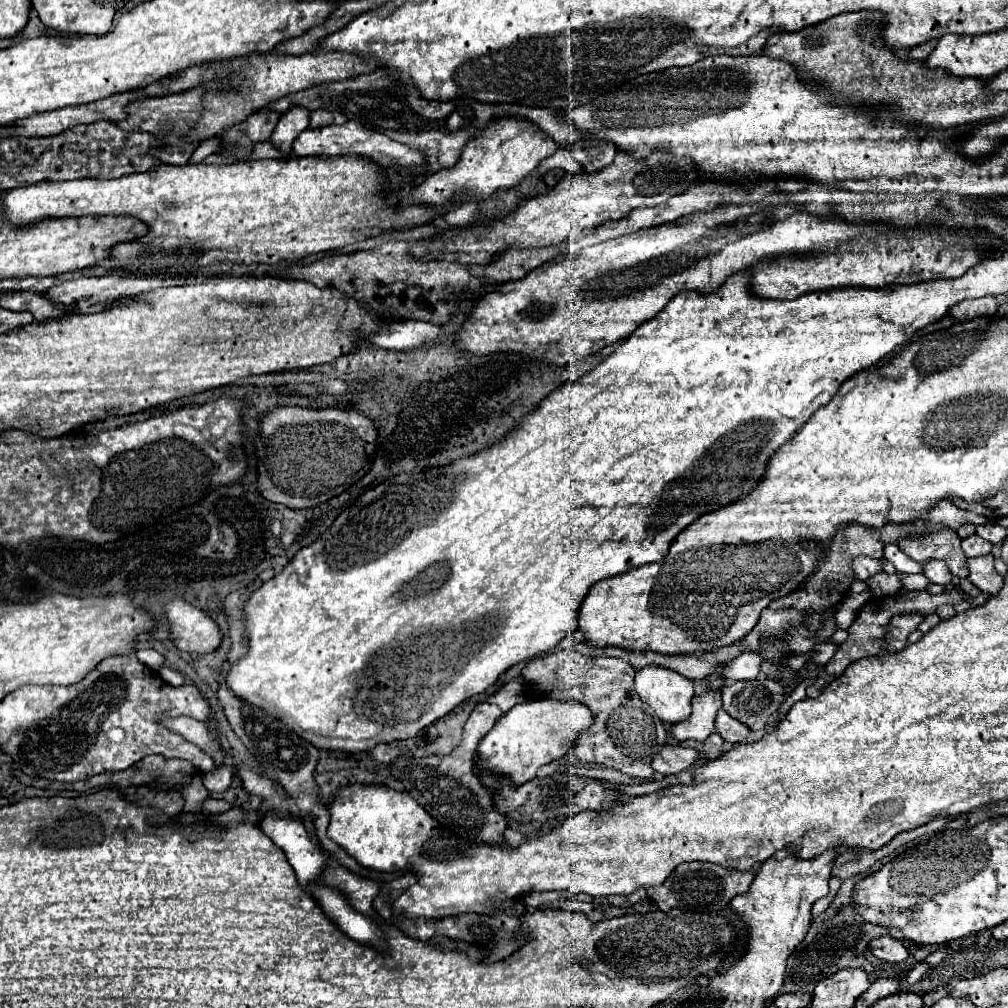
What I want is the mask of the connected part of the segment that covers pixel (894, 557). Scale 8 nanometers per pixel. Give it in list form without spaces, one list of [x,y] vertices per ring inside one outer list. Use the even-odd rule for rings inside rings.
[[[889,544],[889,546],[885,546],[885,558],[897,568],[897,572],[907,572],[907,574],[923,574],[923,564],[917,564],[917,562],[913,562],[911,558],[907,558],[901,550],[899,550],[899,546],[895,546],[895,544]]]

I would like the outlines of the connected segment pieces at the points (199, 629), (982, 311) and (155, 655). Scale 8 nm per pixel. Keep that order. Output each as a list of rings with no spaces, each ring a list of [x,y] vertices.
[[[175,598],[163,606],[169,620],[169,638],[179,650],[185,652],[213,652],[221,644],[221,632],[217,624],[193,604],[183,598]]]
[[[987,296],[979,299],[967,299],[959,302],[959,306],[953,306],[949,316],[957,322],[963,322],[975,318],[975,316],[993,316],[996,314],[998,302],[995,296]]]
[[[137,650],[137,658],[145,664],[145,666],[149,666],[149,668],[153,668],[153,670],[159,670],[161,668],[161,664],[163,664],[163,656],[159,654],[159,652],[155,652],[155,650]]]

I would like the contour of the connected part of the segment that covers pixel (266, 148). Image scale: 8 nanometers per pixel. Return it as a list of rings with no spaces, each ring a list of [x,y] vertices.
[[[263,142],[263,146],[255,148],[255,154],[251,154],[253,160],[261,160],[261,158],[279,158],[279,150],[271,148],[271,142]]]

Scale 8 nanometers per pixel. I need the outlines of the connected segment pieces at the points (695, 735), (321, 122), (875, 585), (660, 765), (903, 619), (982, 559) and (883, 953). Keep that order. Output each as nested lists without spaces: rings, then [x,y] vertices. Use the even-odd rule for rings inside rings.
[[[707,690],[693,698],[693,712],[689,720],[673,724],[673,736],[677,740],[705,740],[711,732],[715,732],[715,716],[721,702],[719,690]]]
[[[317,110],[317,112],[311,112],[311,118],[309,118],[309,128],[323,128],[327,124],[341,124],[341,114],[331,114],[327,110]]]
[[[875,574],[873,578],[867,580],[867,584],[871,586],[871,590],[877,594],[877,596],[885,596],[885,594],[895,594],[901,590],[901,582],[895,574]]]
[[[663,746],[663,750],[653,756],[651,768],[659,774],[677,774],[691,768],[697,758],[699,758],[699,752],[695,748]]]
[[[903,614],[903,616],[893,616],[887,628],[887,636],[885,636],[885,646],[889,652],[899,652],[907,646],[907,636],[917,630],[919,622],[923,620],[923,616],[919,614]]]
[[[993,554],[969,558],[969,580],[985,594],[997,594],[1003,586],[1003,576],[993,568]]]
[[[881,936],[875,942],[871,942],[871,954],[879,960],[891,962],[891,964],[903,964],[909,958],[909,946],[903,940]]]

